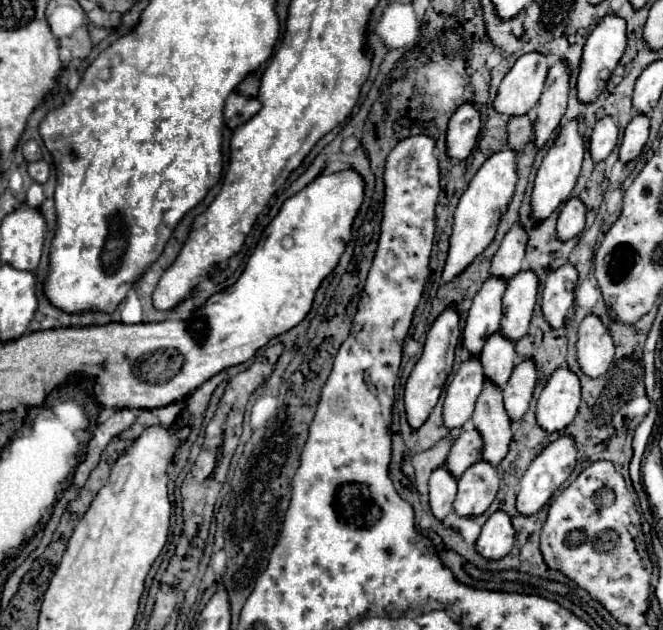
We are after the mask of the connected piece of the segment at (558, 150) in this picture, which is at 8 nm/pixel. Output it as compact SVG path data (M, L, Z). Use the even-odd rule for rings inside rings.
M569 121L559 131L553 147L547 151L541 167L537 169L537 177L535 177L533 191L531 191L531 219L535 219L537 223L545 221L561 203L565 203L569 199L569 195L577 183L579 171L581 171L583 153L585 153L585 143L583 143L583 137L579 135L577 121Z

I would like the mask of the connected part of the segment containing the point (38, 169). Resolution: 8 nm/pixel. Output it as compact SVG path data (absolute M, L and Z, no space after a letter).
M35 161L35 163L29 163L27 171L29 171L31 179L33 179L33 181L37 181L37 183L45 183L45 181L49 179L49 165L47 165L45 161Z

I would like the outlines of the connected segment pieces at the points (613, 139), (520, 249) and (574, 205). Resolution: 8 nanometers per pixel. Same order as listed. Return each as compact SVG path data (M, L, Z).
M603 117L593 127L593 133L589 137L589 153L595 163L609 157L609 153L613 151L615 143L617 143L617 135L619 135L619 131L617 131L617 125L611 125L611 117Z
M515 223L513 229L505 235L499 251L495 253L489 273L493 277L501 277L507 281L525 267L523 259L525 259L525 229Z
M569 199L557 219L557 239L569 241L585 227L585 205L579 199Z

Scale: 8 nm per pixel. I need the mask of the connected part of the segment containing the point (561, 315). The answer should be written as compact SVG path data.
M571 263L549 273L541 295L541 309L545 321L553 329L561 329L565 325L567 311L573 305L575 285L577 285L577 269Z

